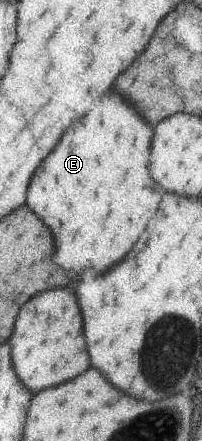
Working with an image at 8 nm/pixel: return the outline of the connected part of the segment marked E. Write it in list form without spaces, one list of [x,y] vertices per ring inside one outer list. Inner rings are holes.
[[[105,94],[101,98],[98,98],[93,102],[93,106],[89,109],[89,112],[85,116],[81,116],[81,120],[77,120],[75,124],[66,132],[63,132],[61,140],[57,142],[55,148],[49,153],[49,156],[45,157],[45,160],[36,166],[32,172],[30,182],[26,188],[26,202],[25,204],[31,208],[35,216],[42,220],[42,223],[47,226],[53,240],[55,240],[55,256],[53,256],[53,262],[61,268],[67,270],[69,276],[77,276],[83,268],[93,268],[95,272],[103,272],[107,270],[111,264],[115,264],[119,258],[125,256],[125,252],[129,252],[129,248],[135,244],[135,240],[139,238],[141,230],[145,228],[145,224],[151,220],[153,212],[157,210],[157,204],[159,204],[159,198],[161,198],[161,190],[157,188],[157,185],[149,178],[149,169],[147,168],[147,156],[149,153],[149,144],[151,141],[151,126],[141,120],[137,116],[136,112],[133,112],[133,108],[130,108],[129,104],[125,102],[118,94]]]

